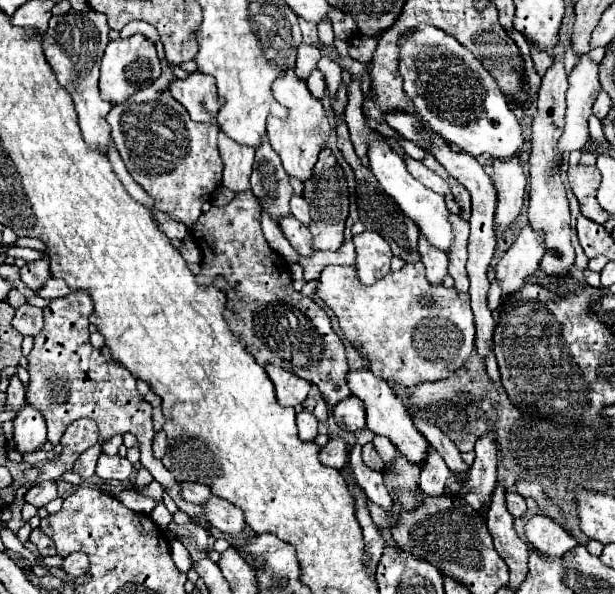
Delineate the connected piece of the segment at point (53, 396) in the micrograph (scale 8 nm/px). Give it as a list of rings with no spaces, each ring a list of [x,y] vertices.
[[[75,289],[65,297],[51,299],[51,303],[43,309],[45,325],[39,335],[35,335],[35,345],[29,353],[29,389],[27,389],[27,403],[33,405],[43,413],[47,419],[47,439],[51,443],[59,443],[65,429],[81,417],[97,419],[99,427],[99,441],[85,451],[85,457],[77,461],[73,467],[75,473],[79,473],[83,479],[93,477],[97,457],[101,455],[101,445],[111,439],[113,435],[125,435],[133,433],[139,439],[140,462],[151,471],[155,481],[159,481],[165,491],[171,495],[175,505],[187,513],[189,517],[197,519],[197,525],[211,529],[213,525],[207,521],[203,507],[193,505],[181,497],[181,487],[175,481],[175,477],[163,467],[161,461],[153,459],[152,441],[155,431],[151,423],[151,411],[153,407],[139,395],[135,377],[119,367],[115,361],[103,361],[103,355],[95,351],[95,347],[89,343],[89,315],[93,311],[91,297],[85,289]]]

